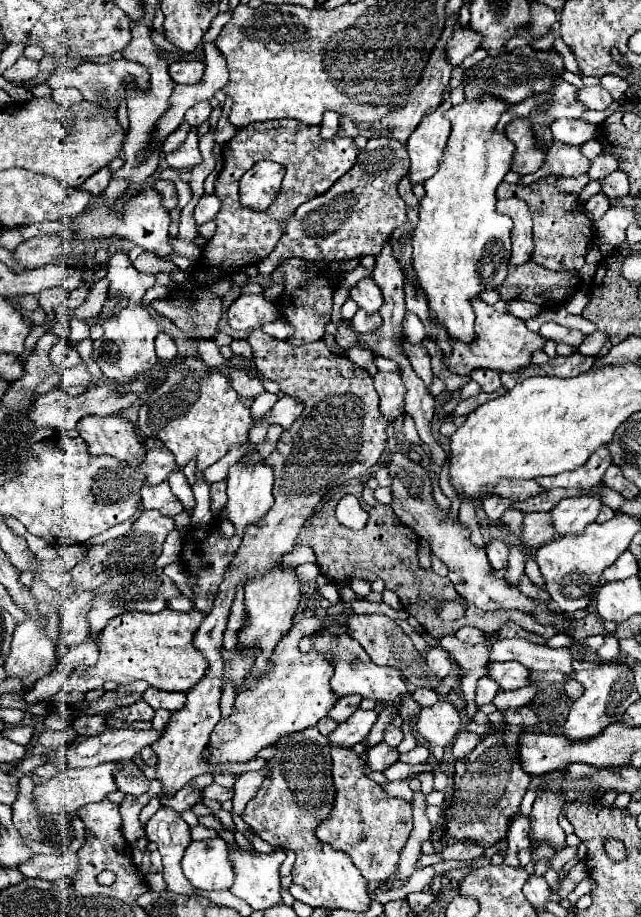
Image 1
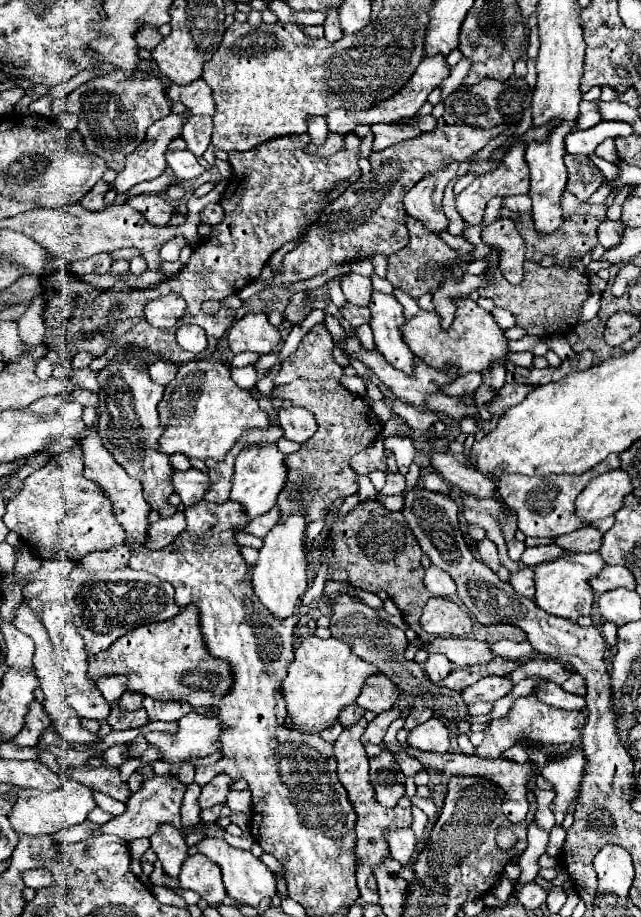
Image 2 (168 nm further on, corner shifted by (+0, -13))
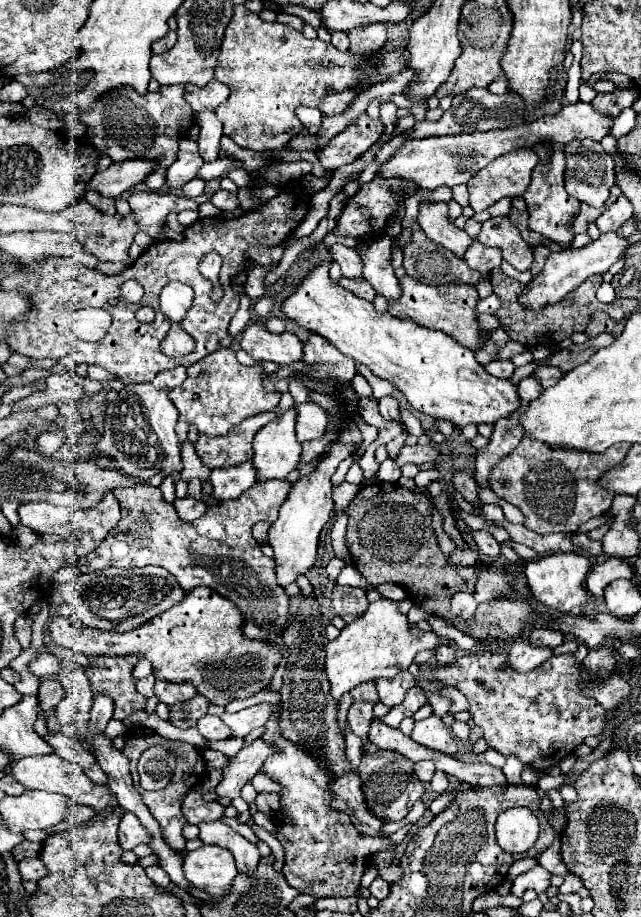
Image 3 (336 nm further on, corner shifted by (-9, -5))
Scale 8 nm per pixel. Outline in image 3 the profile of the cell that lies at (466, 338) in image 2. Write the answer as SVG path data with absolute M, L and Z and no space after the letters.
M404 276L400 280L400 288L402 288L402 296L398 302L390 304L390 314L400 318L400 316L408 316L410 320L414 320L420 326L432 328L432 330L442 330L448 336L452 336L454 340L458 340L460 344L468 346L472 352L478 352L482 346L488 344L490 338L486 338L486 330L480 330L478 326L478 312L476 312L476 304L480 300L478 292L474 286L468 284L458 284L458 286L428 286L422 282L416 282L410 276Z

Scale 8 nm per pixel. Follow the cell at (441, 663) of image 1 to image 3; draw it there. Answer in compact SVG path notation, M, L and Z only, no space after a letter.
M440 644L440 646L436 648L436 660L438 660L440 666L452 664L456 658L458 658L456 646L452 646L452 644Z

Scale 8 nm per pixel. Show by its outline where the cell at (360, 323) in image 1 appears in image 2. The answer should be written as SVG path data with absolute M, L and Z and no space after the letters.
M345 304L345 306L339 308L339 312L341 312L341 316L343 316L353 328L359 328L361 324L365 324L365 322L371 320L369 308L357 308L357 306L353 306L353 304Z

